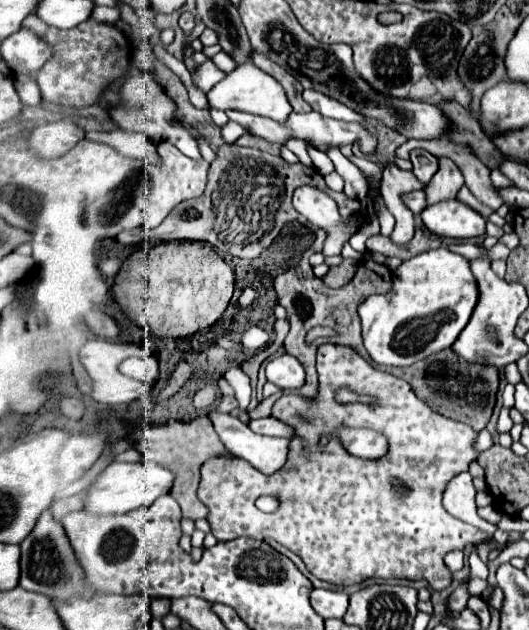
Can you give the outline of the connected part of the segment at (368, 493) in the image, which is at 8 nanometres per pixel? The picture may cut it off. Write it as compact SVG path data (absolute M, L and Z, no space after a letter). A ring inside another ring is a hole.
M321 343L321 345L319 345L319 351L317 351L317 369L319 369L319 395L317 395L315 401L305 401L305 399L299 397L299 395L283 395L283 397L279 397L279 399L275 401L275 405L273 405L273 415L275 415L277 419L285 421L287 425L291 425L294 431L294 437L291 440L291 451L289 451L289 459L287 459L287 463L285 463L275 475L265 475L265 473L261 473L259 469L255 469L253 465L247 465L247 461L243 461L243 459L215 457L215 459L209 459L209 461L203 465L203 469L201 469L201 485L199 485L199 501L209 509L207 521L209 521L209 525L211 525L211 533L215 535L217 541L229 541L229 539L235 539L235 537L241 537L241 535L243 535L243 537L253 537L253 539L275 539L277 543L281 543L281 545L285 545L287 549L291 549L293 553L297 553L297 555L305 561L307 569L309 569L315 577L319 577L319 579L323 579L323 581L329 581L329 583L335 583L335 585L355 585L355 583L361 583L361 581L367 579L367 577L383 577L383 579L393 579L393 577L397 579L397 577L399 577L399 579L411 579L411 581L427 579L429 585L431 585L431 589L437 589L437 591L449 587L449 583L451 583L451 573L449 573L449 569L447 569L445 563L443 563L443 555L449 553L449 551L453 551L453 549L463 549L467 543L477 545L477 543L489 539L489 537L487 537L485 533L481 533L479 529L475 529L475 527L471 527L471 525L467 525L467 523L463 523L463 521L457 521L457 519L455 519L453 515L449 515L449 513L445 511L445 507L441 505L441 497L443 497L443 489L445 489L447 481L449 481L455 473L465 471L465 469L469 467L469 463L477 457L475 451L473 451L473 437L475 437L475 431L473 431L467 423L451 421L449 417L443 417L441 413L435 413L425 401L421 401L421 399L415 395L415 391L411 389L411 385L409 385L407 381L403 381L403 379L399 379L399 377L393 377L391 373L373 369L363 357L359 357L359 355L357 355L353 349L349 349L349 347L335 345L335 343ZM341 387L349 387L349 389L351 389L353 393L357 393L357 395L375 395L375 397L379 399L379 403L377 403L375 407L369 407L369 405L363 405L363 403L337 403L337 401L335 401L335 391L341 389ZM340 426L351 428L364 427L381 431L381 433L387 437L387 441L389 441L387 453L385 453L383 457L379 457L379 461L363 461L363 459L359 459L359 457L351 457L351 455L347 453L347 449L343 449L343 445L341 445L340 441L334 439L332 435L334 429ZM322 436L329 438L329 442L325 446L319 444L319 440ZM397 473L399 473L399 479L405 481L405 483L411 487L411 493L409 493L409 495L397 495L397 493L393 491L391 479L393 479ZM259 495L273 495L273 497L277 497L277 501L279 501L277 511L273 511L273 513L261 513L261 511L255 507L255 499L257 499Z

